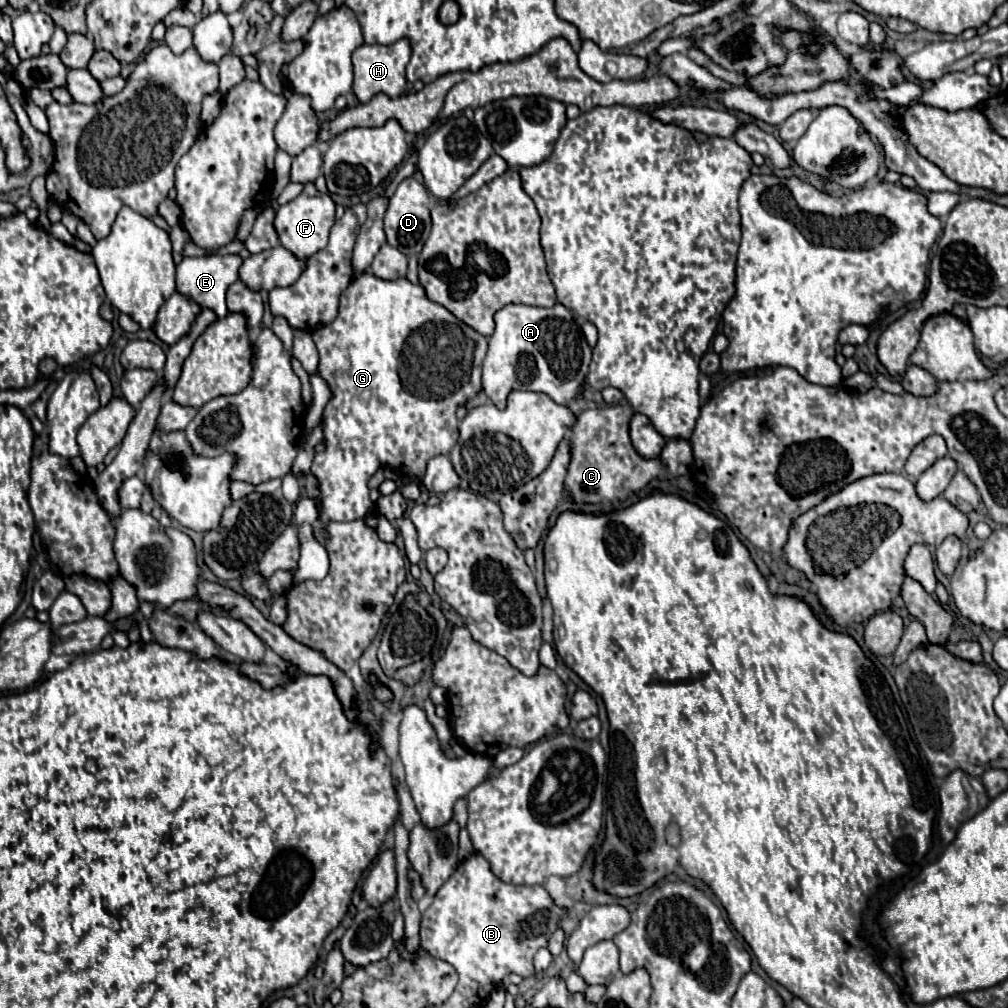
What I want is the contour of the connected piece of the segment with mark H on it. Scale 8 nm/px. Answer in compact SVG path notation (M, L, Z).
M397 40L395 44L381 46L381 44L361 44L353 52L353 68L355 68L355 80L353 80L353 92L359 98L359 102L369 102L375 94L383 92L391 98L397 98L405 90L405 66L409 62L411 48L409 40Z

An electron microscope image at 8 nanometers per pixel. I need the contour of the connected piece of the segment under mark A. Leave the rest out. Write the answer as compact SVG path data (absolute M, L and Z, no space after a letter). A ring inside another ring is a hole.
M509 304L495 314L495 332L489 336L489 350L483 360L483 392L493 400L497 408L505 408L507 394L511 390L543 392L557 404L565 404L581 392L585 374L591 362L591 348L583 338L573 312L561 304L553 308L535 308L525 304Z

